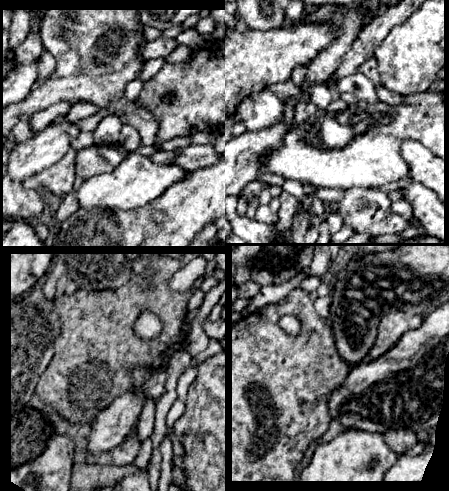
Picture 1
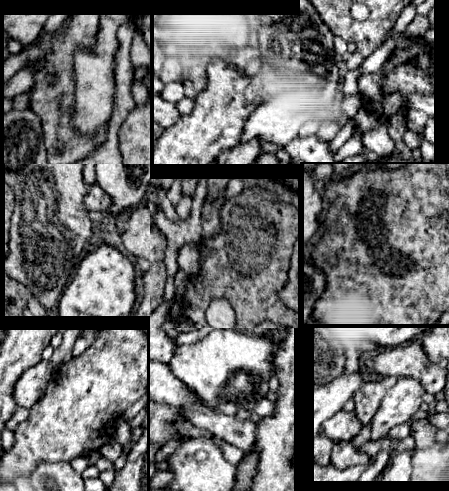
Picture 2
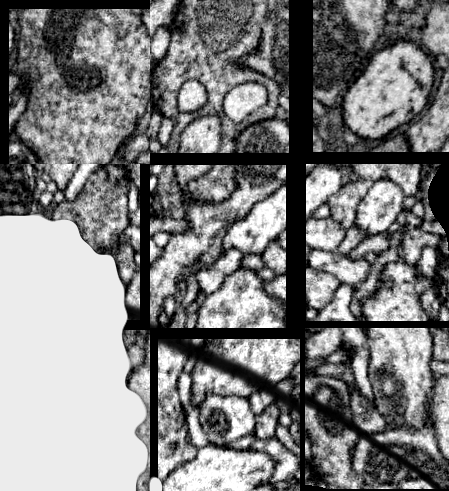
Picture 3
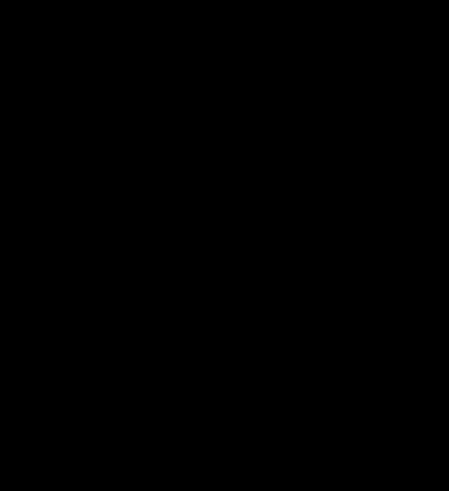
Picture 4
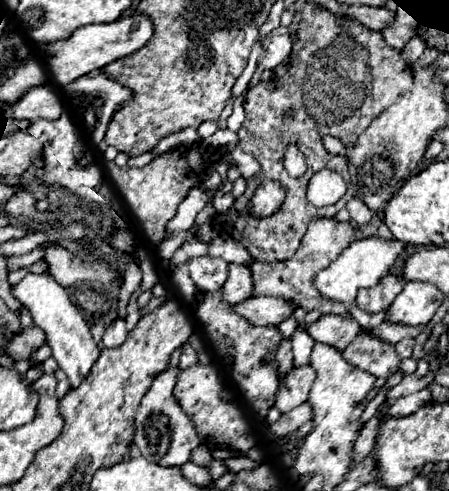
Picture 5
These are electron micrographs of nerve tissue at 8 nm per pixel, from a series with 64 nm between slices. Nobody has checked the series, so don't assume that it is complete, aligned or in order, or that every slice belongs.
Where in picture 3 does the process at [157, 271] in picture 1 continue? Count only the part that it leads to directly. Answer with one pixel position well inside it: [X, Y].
[221, 21]

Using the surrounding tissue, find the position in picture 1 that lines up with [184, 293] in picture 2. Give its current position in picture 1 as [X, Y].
[178, 357]

